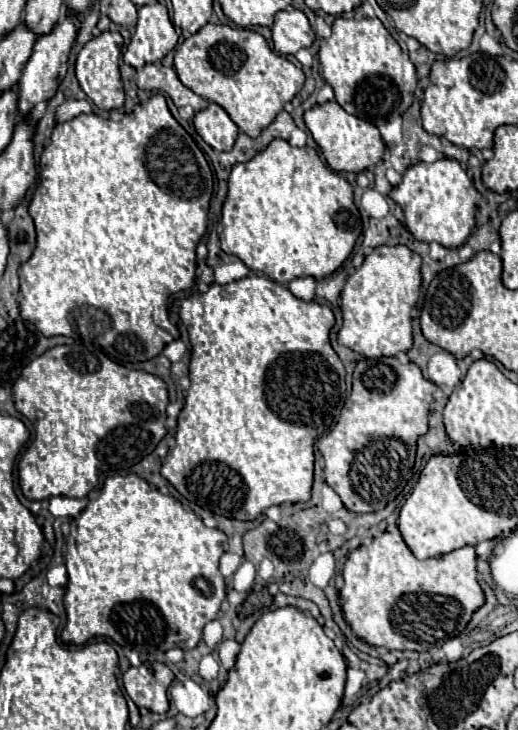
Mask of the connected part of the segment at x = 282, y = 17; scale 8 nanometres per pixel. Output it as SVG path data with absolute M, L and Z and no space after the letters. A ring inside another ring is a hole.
M301 10L277 12L273 24L273 46L279 54L297 54L301 48L309 48L315 40L315 32Z

